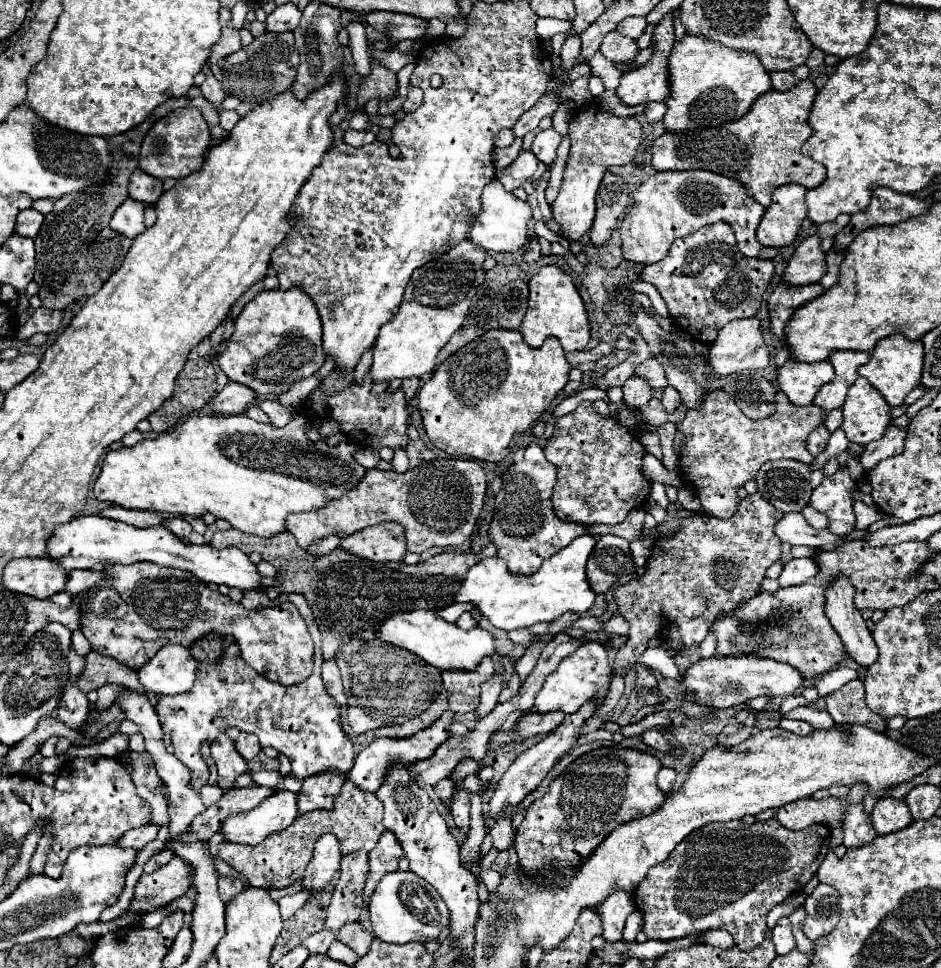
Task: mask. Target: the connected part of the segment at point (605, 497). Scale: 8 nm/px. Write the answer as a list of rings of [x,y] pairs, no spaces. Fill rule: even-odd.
[[[583,401],[573,413],[555,423],[555,431],[545,445],[545,457],[557,467],[557,485],[553,489],[553,511],[567,523],[621,523],[629,511],[641,509],[651,491],[643,475],[643,457],[647,455],[635,431],[629,431],[613,417],[601,417],[591,401]]]

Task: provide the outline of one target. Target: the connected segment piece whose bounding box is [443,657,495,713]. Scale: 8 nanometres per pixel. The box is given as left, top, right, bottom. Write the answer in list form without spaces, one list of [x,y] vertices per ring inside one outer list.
[[[483,657],[481,665],[477,665],[477,669],[469,671],[469,673],[465,673],[465,671],[443,673],[443,687],[447,689],[449,709],[453,713],[475,711],[479,705],[479,687],[493,673],[495,673],[495,667],[493,667],[491,657]]]

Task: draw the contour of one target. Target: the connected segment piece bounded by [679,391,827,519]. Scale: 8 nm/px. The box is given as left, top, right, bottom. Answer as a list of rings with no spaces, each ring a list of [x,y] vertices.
[[[713,391],[705,395],[701,409],[687,411],[685,421],[679,431],[685,435],[685,449],[679,457],[679,467],[683,475],[691,481],[701,507],[713,517],[731,517],[739,505],[737,489],[749,479],[755,479],[763,463],[773,459],[795,459],[805,465],[813,461],[813,455],[805,449],[805,439],[813,429],[823,425],[827,413],[817,405],[797,407],[785,393],[775,395],[777,411],[767,419],[747,419],[735,405],[733,397],[725,391]]]

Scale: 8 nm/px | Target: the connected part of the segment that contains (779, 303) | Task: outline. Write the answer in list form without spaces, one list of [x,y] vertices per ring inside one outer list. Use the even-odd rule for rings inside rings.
[[[809,283],[801,287],[777,285],[769,297],[769,315],[771,315],[771,333],[783,341],[783,331],[791,315],[809,299],[815,299],[823,293],[821,283]]]

